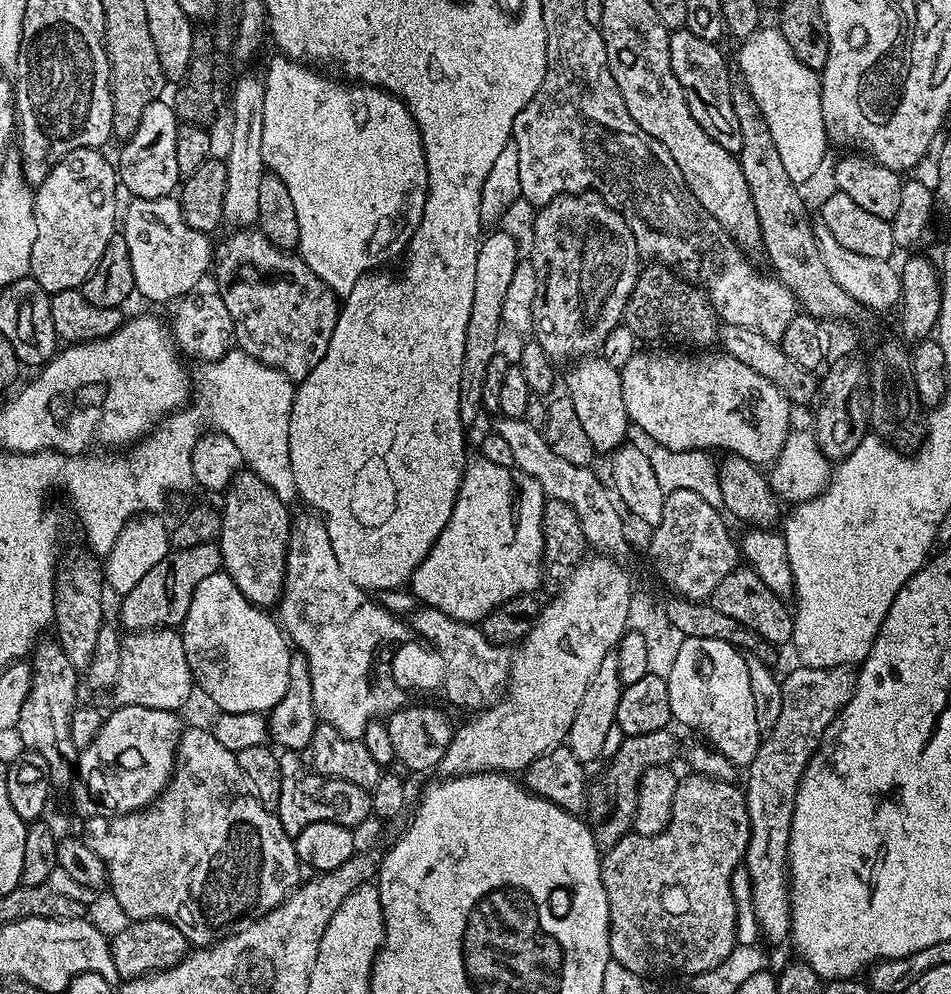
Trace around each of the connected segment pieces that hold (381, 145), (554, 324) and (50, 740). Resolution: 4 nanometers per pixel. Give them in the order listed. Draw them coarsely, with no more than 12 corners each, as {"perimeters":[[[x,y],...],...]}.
{"perimeters":[[[283,54],[262,76],[262,158],[296,203],[298,255],[348,295],[370,166],[428,174],[382,88]],[[596,192],[537,212],[534,339],[599,353],[642,271]],[[49,638],[14,732],[57,789],[74,780],[74,662]]]}

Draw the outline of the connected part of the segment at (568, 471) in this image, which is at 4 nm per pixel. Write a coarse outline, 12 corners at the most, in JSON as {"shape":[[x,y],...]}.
{"shape":[[505,416],[515,467],[566,502],[600,554],[626,551],[625,517],[592,473],[554,454],[543,431]]}

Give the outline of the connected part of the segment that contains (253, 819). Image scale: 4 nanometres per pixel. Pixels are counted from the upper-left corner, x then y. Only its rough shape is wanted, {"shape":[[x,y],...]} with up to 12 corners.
{"shape":[[212,730],[147,808],[85,819],[129,921],[211,946],[301,883]]}

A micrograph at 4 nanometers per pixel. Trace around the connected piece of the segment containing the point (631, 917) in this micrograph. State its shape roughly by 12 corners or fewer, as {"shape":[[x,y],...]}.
{"shape":[[677,779],[603,853],[612,959],[693,978],[736,941],[745,789]]}

